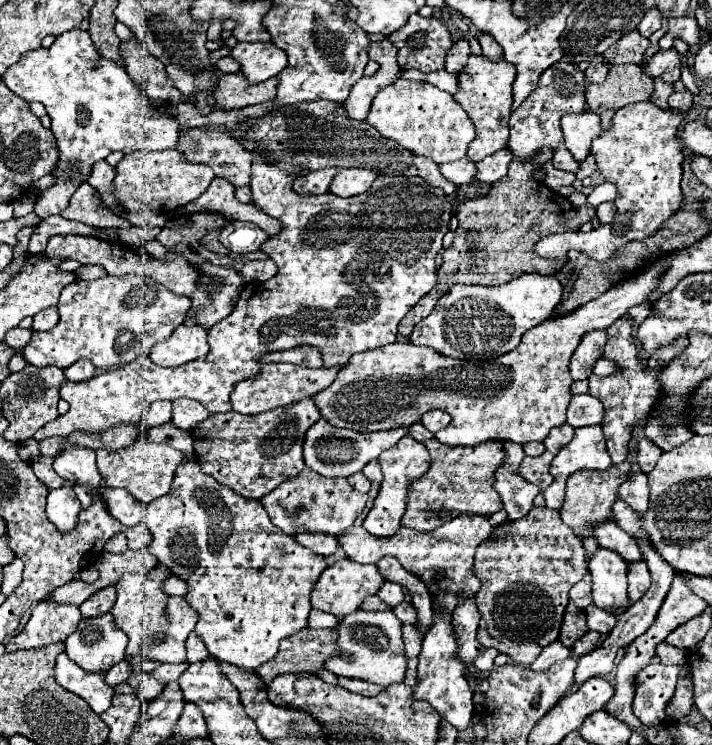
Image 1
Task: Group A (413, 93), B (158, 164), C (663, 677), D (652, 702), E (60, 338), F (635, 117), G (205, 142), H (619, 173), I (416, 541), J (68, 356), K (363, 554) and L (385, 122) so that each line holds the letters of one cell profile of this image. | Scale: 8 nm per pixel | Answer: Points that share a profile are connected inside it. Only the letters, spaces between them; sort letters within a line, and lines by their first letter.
A L
B
C D
E J
F H
G
I K

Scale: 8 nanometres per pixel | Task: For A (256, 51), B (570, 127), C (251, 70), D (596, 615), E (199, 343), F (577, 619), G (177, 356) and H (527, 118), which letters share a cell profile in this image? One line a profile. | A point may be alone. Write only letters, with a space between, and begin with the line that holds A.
A C
B
D
E G
F
H

